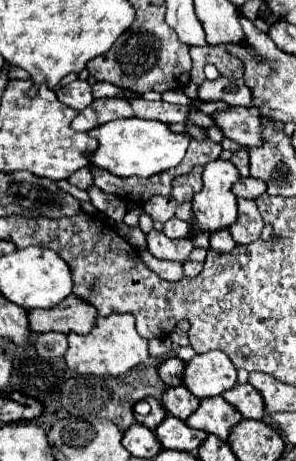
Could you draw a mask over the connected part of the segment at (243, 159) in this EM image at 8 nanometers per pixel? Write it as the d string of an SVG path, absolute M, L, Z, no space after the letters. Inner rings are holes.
M238 150L238 152L234 152L230 160L232 160L232 164L238 168L238 172L240 172L242 178L250 176L250 172L248 172L248 154L246 154L246 150Z

